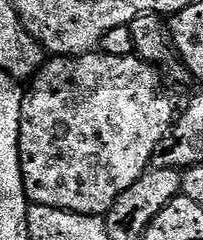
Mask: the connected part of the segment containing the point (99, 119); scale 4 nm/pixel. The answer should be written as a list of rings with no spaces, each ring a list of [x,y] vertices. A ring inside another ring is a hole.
[[[100,50],[86,52],[84,56],[53,56],[46,59],[45,65],[38,70],[36,76],[28,81],[25,101],[21,111],[21,133],[19,134],[19,158],[21,159],[21,173],[23,174],[23,186],[25,197],[30,204],[39,206],[51,206],[59,210],[67,210],[84,216],[104,217],[106,212],[123,194],[123,190],[135,186],[144,172],[148,172],[152,163],[155,150],[159,142],[169,133],[173,125],[175,111],[173,112],[173,96],[165,89],[162,73],[147,61],[140,60],[136,54],[132,56],[109,56]]]

